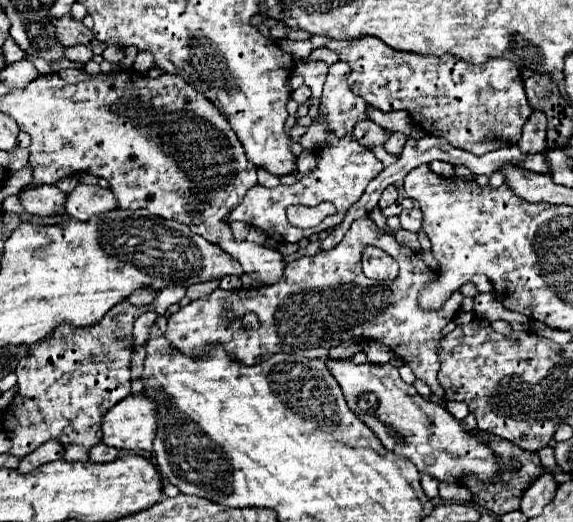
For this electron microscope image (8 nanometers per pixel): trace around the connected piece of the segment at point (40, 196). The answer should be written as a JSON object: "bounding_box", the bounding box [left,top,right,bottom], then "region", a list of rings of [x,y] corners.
{"bounding_box":[18,184,64,216],"region":[[[48,184],[26,186],[18,192],[18,198],[26,208],[26,212],[38,216],[64,214],[64,192],[60,192],[56,186],[48,186]]]}

